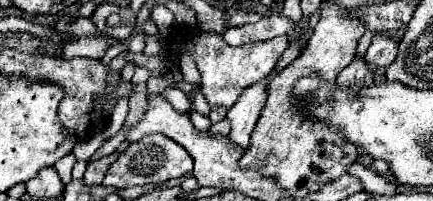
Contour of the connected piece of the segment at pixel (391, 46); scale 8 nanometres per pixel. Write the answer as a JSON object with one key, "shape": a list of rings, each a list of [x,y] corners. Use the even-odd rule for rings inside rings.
{"shape":[[[374,34],[364,60],[370,64],[370,68],[386,68],[396,60],[396,54],[396,42],[384,34]]]}

